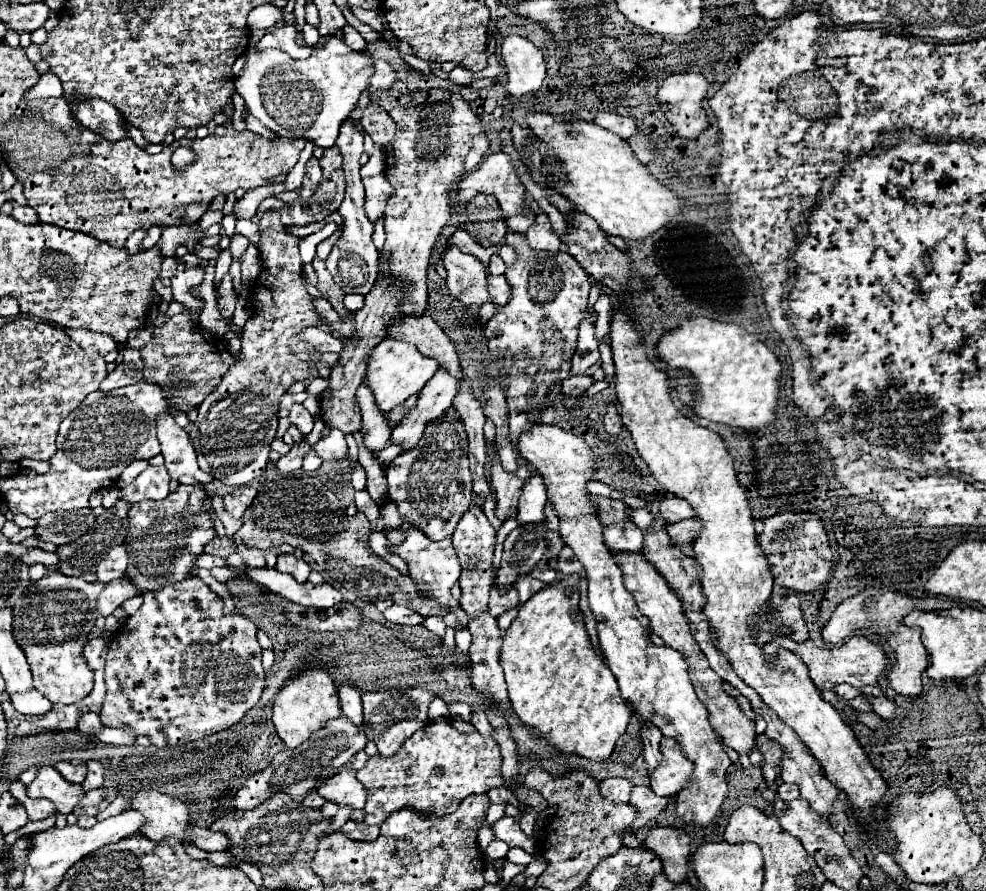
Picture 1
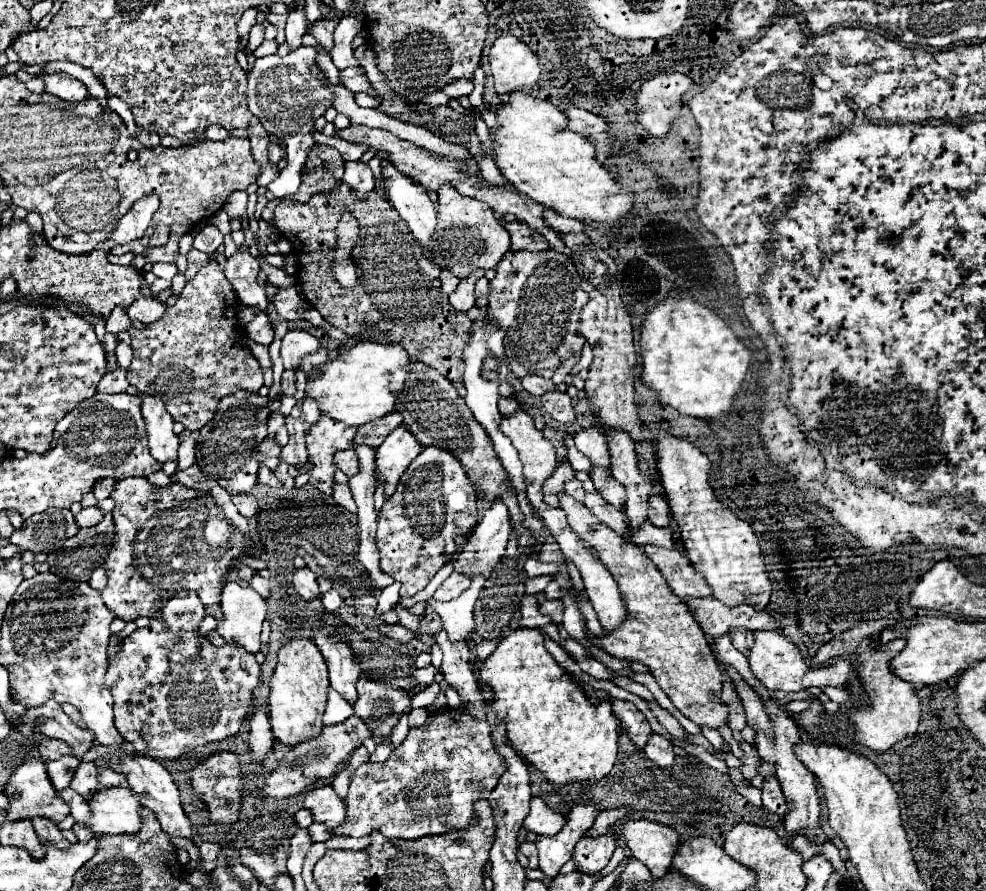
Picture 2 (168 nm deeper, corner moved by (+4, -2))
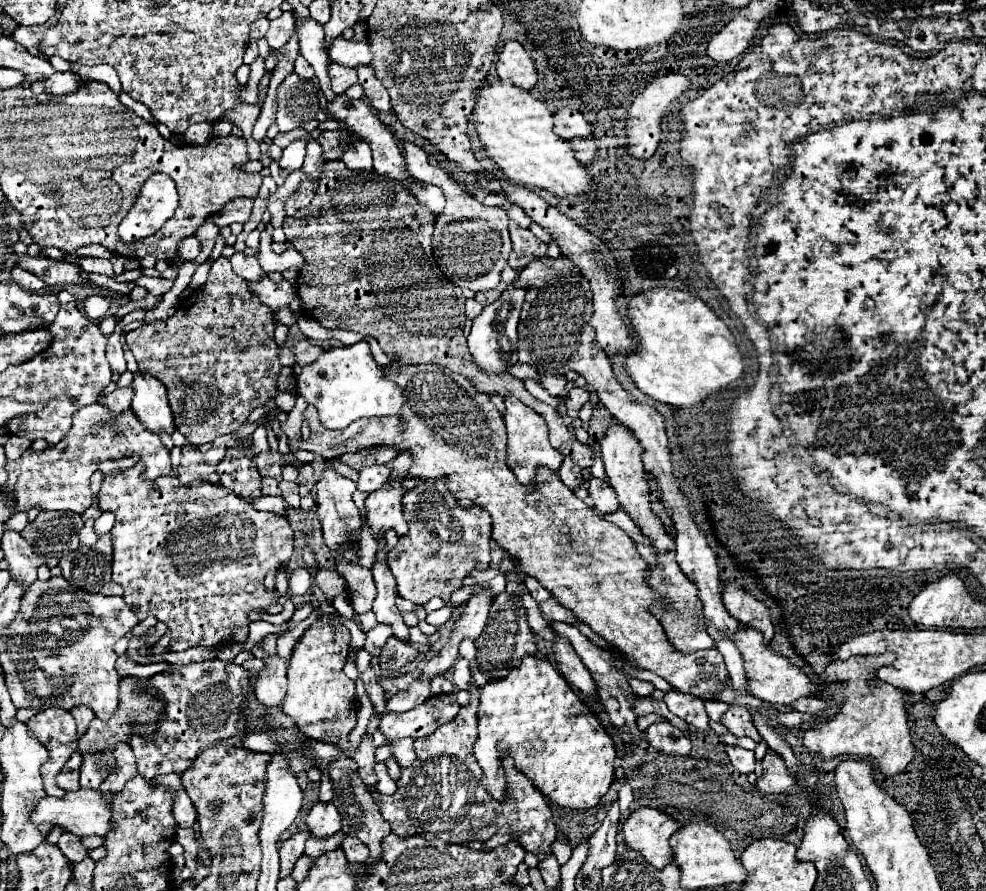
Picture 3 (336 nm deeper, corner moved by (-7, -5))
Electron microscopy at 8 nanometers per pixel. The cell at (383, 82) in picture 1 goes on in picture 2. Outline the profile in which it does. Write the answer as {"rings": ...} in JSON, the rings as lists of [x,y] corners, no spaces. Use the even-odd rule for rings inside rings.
{"rings":[[[346,68],[340,72],[340,80],[342,84],[346,84],[346,88],[350,92],[370,92],[370,82],[364,80],[362,72],[358,68]]]}

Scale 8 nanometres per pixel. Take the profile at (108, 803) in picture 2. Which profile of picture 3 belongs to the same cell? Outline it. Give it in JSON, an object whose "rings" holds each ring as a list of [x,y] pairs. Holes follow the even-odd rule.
{"rings":[[[77,789],[73,793],[67,793],[63,799],[55,797],[45,797],[37,803],[31,819],[33,823],[51,823],[65,827],[73,835],[99,835],[105,837],[113,825],[113,799],[117,793],[103,793],[103,791],[93,791],[93,789]]]}

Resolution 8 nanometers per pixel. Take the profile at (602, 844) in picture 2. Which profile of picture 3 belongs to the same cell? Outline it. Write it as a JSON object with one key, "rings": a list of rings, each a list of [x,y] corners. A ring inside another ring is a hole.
{"rings":[[[626,784],[623,787],[621,787],[618,795],[618,803],[621,810],[621,815],[623,814],[626,808],[629,808],[632,801],[633,801],[633,792],[631,786]]]}

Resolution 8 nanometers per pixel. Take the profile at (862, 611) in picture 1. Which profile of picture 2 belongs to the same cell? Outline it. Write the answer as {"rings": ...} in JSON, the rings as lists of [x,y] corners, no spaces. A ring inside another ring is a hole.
{"rings":[[[872,620],[872,622],[858,622],[854,628],[842,632],[842,636],[826,642],[818,654],[812,658],[812,666],[822,666],[826,660],[836,658],[836,656],[848,656],[856,672],[862,680],[864,692],[870,700],[866,700],[860,708],[850,708],[848,710],[848,720],[856,730],[858,744],[876,750],[876,752],[886,752],[890,750],[896,742],[902,738],[908,738],[916,732],[918,722],[920,722],[920,702],[914,694],[914,688],[888,672],[888,662],[902,652],[904,640],[892,640],[888,644],[880,644],[878,636],[886,628],[886,624],[894,624],[894,620]]]}

